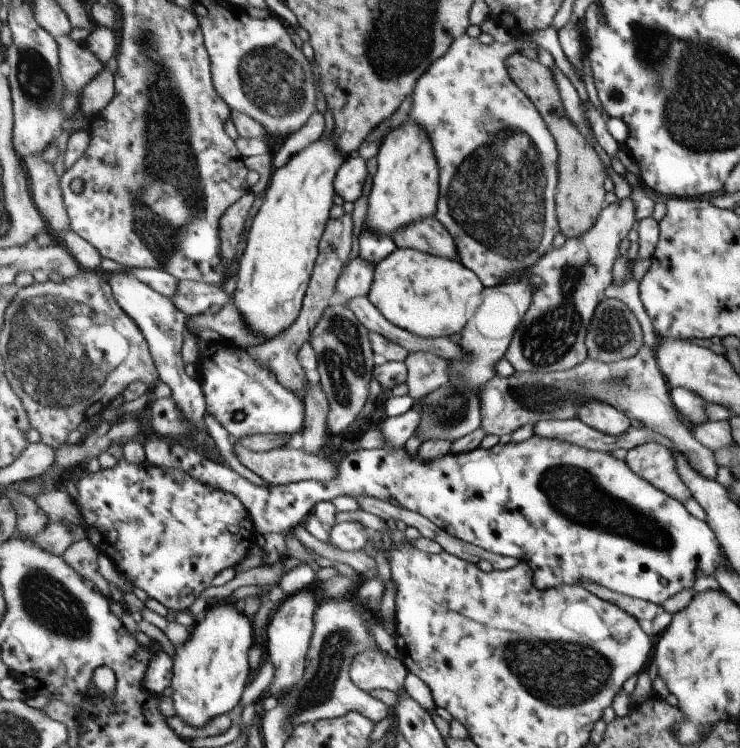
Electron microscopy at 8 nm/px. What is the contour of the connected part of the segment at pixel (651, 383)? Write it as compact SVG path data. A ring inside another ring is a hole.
M644 342L637 356L611 364L589 357L587 362L571 370L550 373L516 370L509 378L495 376L481 388L482 426L486 434L498 437L503 434L512 435L525 425L544 420L578 418L579 410L587 402L601 400L623 410L631 419L639 420L645 427L667 436L675 444L675 450L685 456L687 464L695 468L697 474L713 480L717 470L714 452L701 446L691 436L691 427L677 416L670 391L670 383L659 368L652 345Z

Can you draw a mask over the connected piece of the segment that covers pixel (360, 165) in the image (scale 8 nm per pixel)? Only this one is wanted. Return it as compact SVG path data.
M349 156L346 164L339 170L338 180L335 181L335 190L338 191L338 195L343 201L353 203L361 198L367 176L369 176L367 162L359 156Z

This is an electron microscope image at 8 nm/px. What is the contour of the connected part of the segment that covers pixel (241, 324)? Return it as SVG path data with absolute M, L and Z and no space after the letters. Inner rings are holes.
M233 302L228 303L216 314L211 312L193 315L188 318L185 344L183 347L183 360L185 364L191 364L195 359L194 342L198 341L198 334L209 328L233 344L242 347L253 347L264 343L265 338L259 338L259 334L251 334L251 328L241 318L241 312Z

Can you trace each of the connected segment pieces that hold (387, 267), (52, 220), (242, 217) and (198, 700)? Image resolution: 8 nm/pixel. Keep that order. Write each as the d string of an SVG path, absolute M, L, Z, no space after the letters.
M398 247L375 265L375 282L368 297L383 316L399 328L423 338L460 334L481 304L482 279L460 260Z
M44 154L38 157L24 158L31 172L32 194L36 205L42 210L47 226L56 236L72 231L71 218L64 202L61 179L57 176L53 164L49 164Z
M251 190L223 215L221 222L223 264L227 266L228 270L231 262L239 255L243 232L252 220L258 204L255 192Z
M211 602L191 627L187 644L174 648L172 700L175 715L201 730L213 718L228 714L241 702L241 694L251 674L249 650L253 644L253 624L242 610L244 602Z

